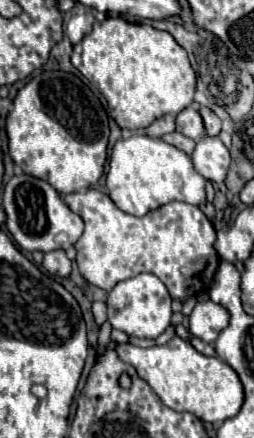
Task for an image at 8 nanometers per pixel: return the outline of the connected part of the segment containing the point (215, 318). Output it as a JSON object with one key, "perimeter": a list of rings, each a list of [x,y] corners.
{"perimeter":[[[198,301],[196,307],[190,313],[190,333],[206,343],[214,343],[222,327],[228,323],[228,315],[224,307],[218,307],[216,303],[208,301]]]}

